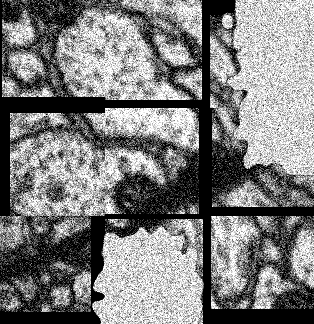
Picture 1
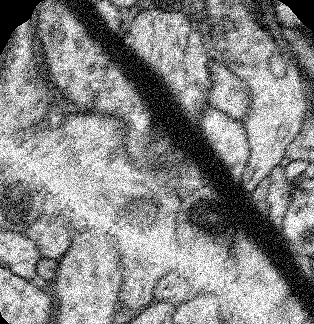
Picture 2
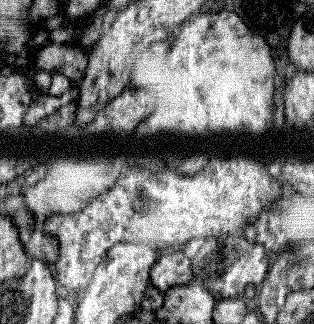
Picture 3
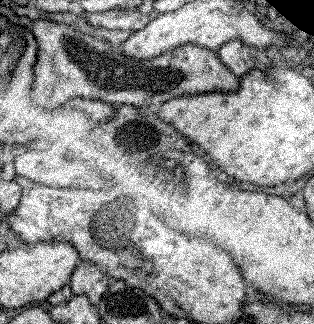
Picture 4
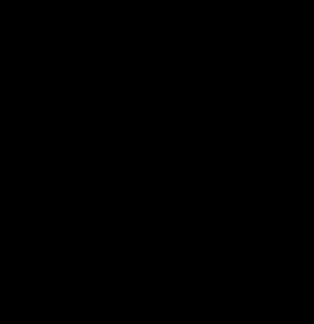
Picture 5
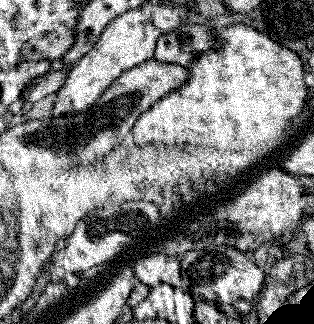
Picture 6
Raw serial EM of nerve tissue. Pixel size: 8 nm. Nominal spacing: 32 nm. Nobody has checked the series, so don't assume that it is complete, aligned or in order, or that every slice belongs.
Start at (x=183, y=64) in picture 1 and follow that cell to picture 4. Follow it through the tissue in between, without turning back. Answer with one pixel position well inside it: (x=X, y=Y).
(x=240, y=59)

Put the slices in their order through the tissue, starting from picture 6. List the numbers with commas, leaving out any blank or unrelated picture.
6, 4, 2, 3, 1

